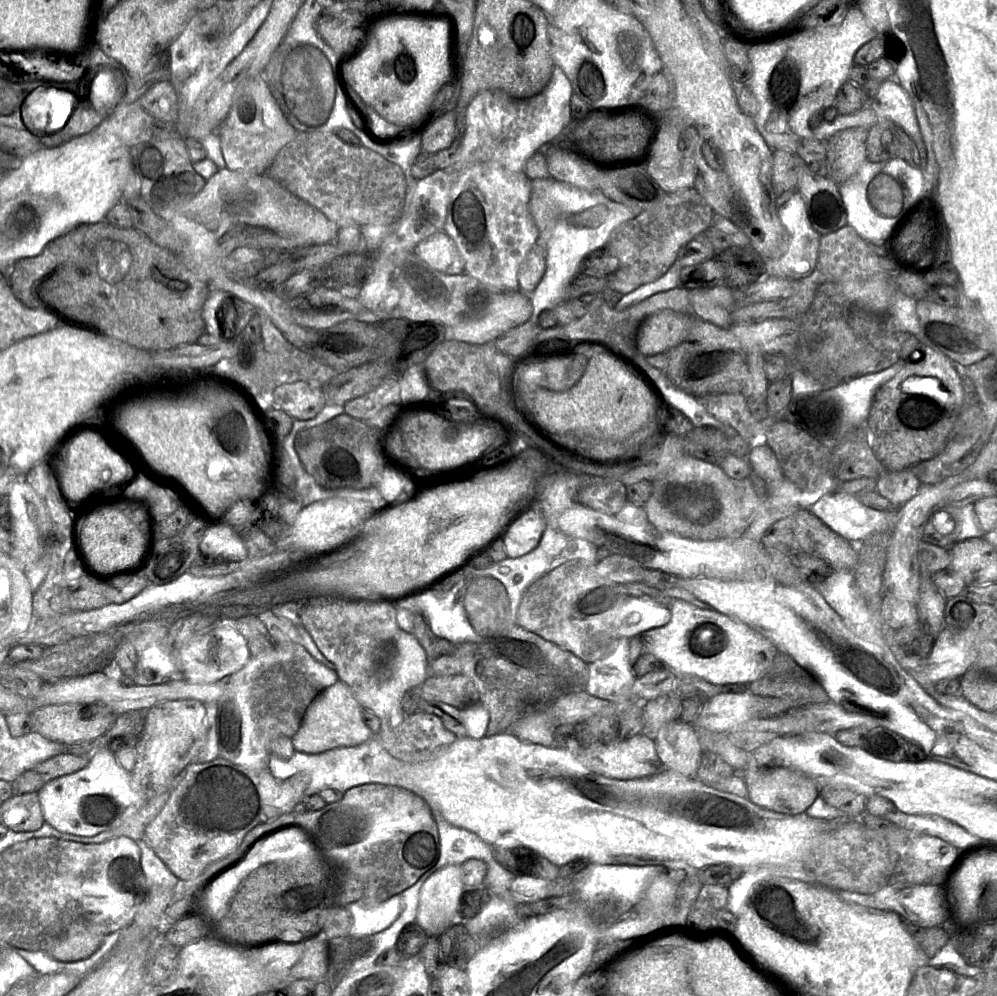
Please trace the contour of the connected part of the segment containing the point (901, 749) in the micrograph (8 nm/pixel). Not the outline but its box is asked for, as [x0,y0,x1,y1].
[860,726,906,762]

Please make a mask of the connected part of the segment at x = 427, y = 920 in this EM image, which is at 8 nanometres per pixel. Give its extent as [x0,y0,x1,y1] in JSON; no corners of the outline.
[416,865,465,936]

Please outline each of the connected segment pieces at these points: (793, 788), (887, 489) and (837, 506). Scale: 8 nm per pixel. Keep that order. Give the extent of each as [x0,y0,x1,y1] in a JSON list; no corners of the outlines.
[[743,753,819,815],[876,469,921,507],[809,489,896,544]]

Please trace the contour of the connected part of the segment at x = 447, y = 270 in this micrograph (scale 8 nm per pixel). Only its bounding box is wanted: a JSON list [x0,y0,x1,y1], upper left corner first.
[414,231,464,275]

